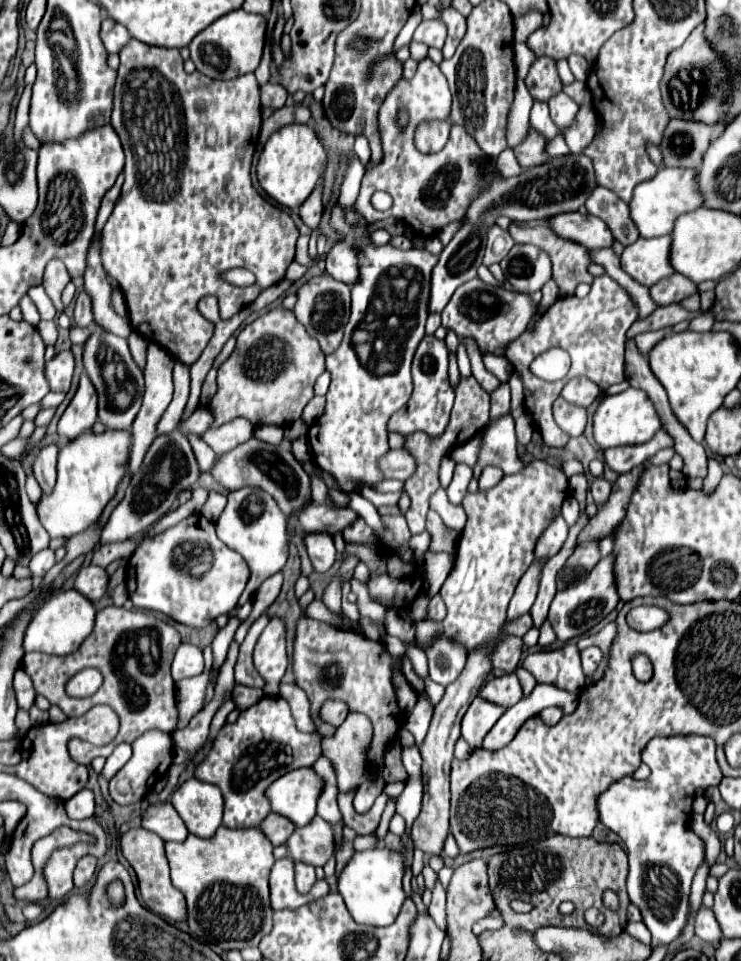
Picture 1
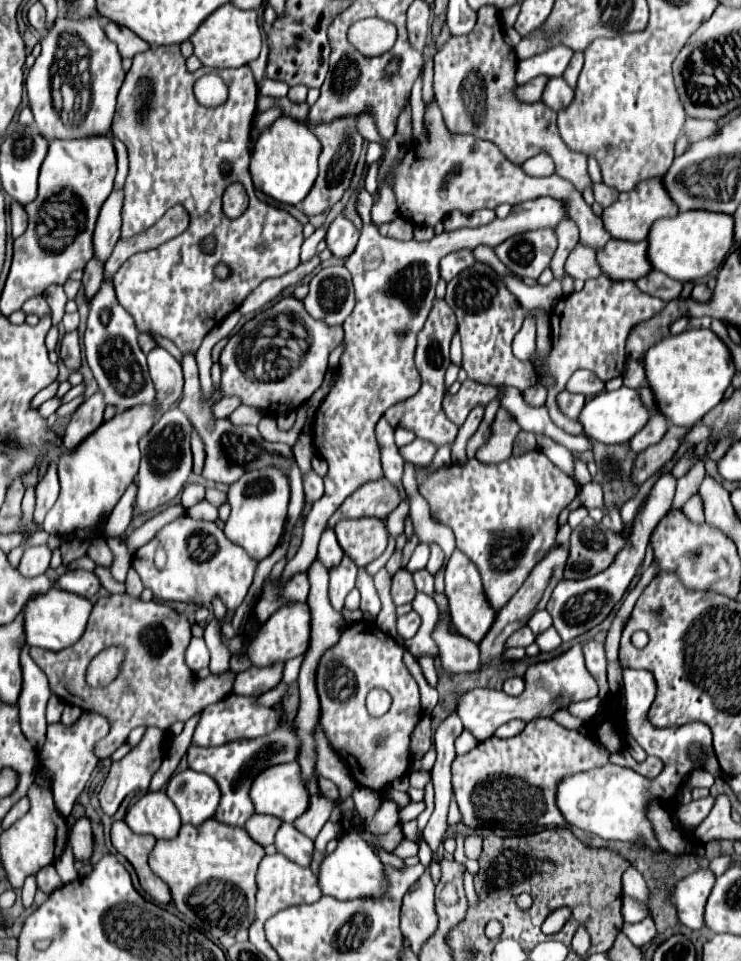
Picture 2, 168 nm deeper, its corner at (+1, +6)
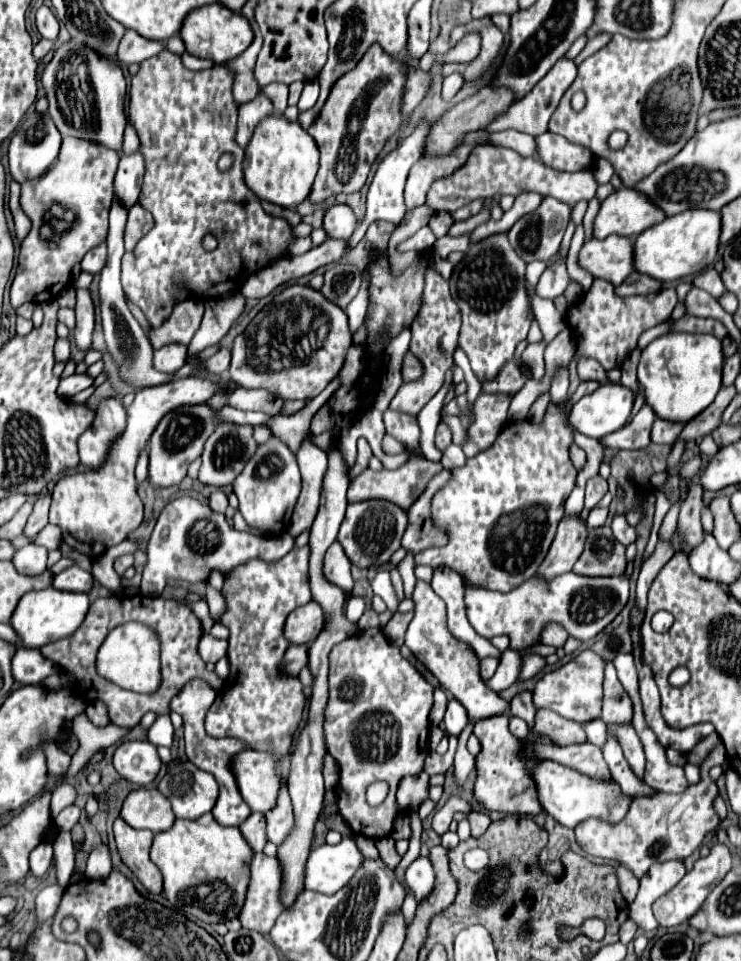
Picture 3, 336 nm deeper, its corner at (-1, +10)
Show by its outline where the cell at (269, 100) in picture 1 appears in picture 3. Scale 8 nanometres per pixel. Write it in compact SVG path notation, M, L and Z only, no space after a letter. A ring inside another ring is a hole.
M273 83L261 89L261 93L265 93L273 101L275 113L283 113L287 109L287 91L289 91L287 85L281 85L281 83Z

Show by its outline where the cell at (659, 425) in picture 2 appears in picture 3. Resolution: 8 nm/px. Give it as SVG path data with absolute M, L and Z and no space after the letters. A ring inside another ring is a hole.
M655 419L651 441L653 443L669 443L673 445L683 431L685 423L675 423L675 421L665 421L665 419Z

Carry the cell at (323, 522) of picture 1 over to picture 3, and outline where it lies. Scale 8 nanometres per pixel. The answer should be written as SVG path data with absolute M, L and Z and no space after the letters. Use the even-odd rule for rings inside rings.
M411 457L407 463L403 463L399 469L381 469L381 471L371 471L365 469L361 475L353 477L353 485L347 491L347 499L349 503L357 503L357 501L365 501L365 499L387 499L393 501L397 505L401 505L403 509L409 509L417 497L423 493L425 485L443 469L441 463L433 463L425 457Z

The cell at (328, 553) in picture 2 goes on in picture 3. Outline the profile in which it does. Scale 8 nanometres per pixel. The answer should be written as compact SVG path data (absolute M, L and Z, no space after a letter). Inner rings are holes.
M337 541L327 549L325 559L323 559L323 575L329 583L337 585L343 591L353 589L353 577L351 577L351 563L345 557L345 551Z

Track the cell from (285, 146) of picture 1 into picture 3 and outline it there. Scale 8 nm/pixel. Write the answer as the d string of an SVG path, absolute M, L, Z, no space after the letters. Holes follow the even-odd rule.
M269 115L255 127L249 145L245 147L243 177L259 199L291 209L307 199L317 173L317 161L317 145L299 123L287 121L283 115Z

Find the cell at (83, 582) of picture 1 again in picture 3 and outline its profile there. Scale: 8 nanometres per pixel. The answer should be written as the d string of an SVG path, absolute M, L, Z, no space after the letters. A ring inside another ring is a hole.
M73 565L53 577L53 587L59 591L81 591L81 593L85 591L87 593L91 589L91 585L93 585L91 573L83 571L77 565Z

